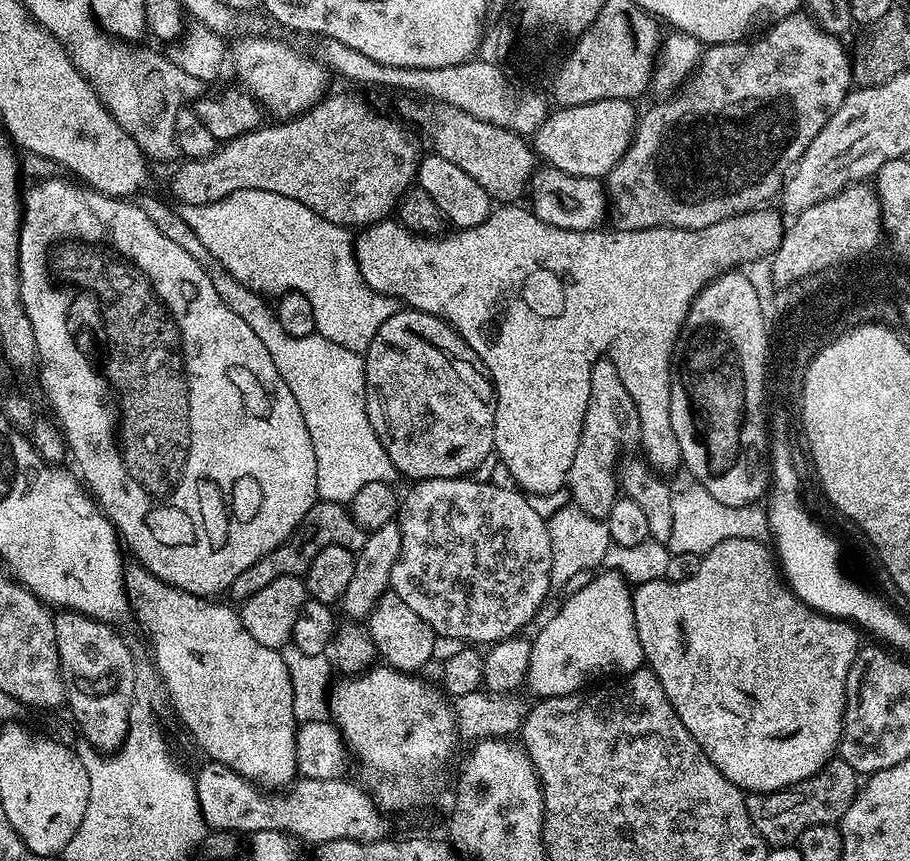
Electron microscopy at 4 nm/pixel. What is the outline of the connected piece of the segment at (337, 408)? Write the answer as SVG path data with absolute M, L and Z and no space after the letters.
M223 270L217 273L212 276L212 284L222 302L230 306L230 310L234 310L234 314L254 330L254 334L258 334L258 342L266 346L266 354L270 354L274 366L278 366L282 382L290 386L290 394L294 394L294 402L298 402L298 410L302 410L318 466L317 497L344 504L350 502L362 486L391 477L394 472L392 463L366 414L361 353L346 350L319 334L286 334L282 322L278 322L275 311L264 301L267 299L261 293L238 283Z

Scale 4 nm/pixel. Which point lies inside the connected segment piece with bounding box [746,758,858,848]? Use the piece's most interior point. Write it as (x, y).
(780, 818)

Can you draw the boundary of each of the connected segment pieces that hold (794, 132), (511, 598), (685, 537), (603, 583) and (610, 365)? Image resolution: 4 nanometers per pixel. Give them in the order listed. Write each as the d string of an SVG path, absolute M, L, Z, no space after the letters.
M793 14L775 21L767 29L765 36L760 36L757 40L747 42L735 42L725 44L713 44L703 49L698 61L698 67L691 77L692 88L685 90L681 96L676 96L673 100L668 100L665 104L660 104L656 108L656 117L652 124L641 123L637 127L636 135L628 152L619 162L613 166L611 172L606 177L606 192L610 197L611 207L616 208L616 220L621 229L629 228L690 228L699 230L708 228L711 224L716 224L720 220L728 220L732 216L739 216L761 207L763 200L770 196L774 197L781 191L785 182L785 173L796 164L812 140L822 130L828 117L840 103L848 96L853 87L852 80L852 60L850 52L844 49L844 44L839 35L820 28L808 16Z
M434 478L433 480L421 480L411 485L412 489L408 493L403 493L402 499L398 504L398 523L400 526L400 533L402 534L402 546L400 552L396 555L396 561L392 567L392 583L390 585L391 591L398 594L398 598L402 598L402 602L406 602L406 606L410 606L410 610L415 610L418 613L418 618L426 618L426 622L434 629L437 636L449 636L450 638L458 638L461 642L469 642L473 645L480 645L480 642L486 642L485 645L492 645L495 642L505 641L507 638L513 637L519 628L524 627L530 623L536 616L536 611L540 608L540 603L543 602L547 596L550 596L551 586L551 548L550 548L550 534L548 533L548 521L543 520L538 516L533 501L529 499L523 491L517 490L515 487L503 488L491 482L483 484L480 480L472 480L476 478L457 478L455 480L443 480L442 478Z
M689 483L689 488L677 491L672 497L674 506L674 527L667 547L673 553L694 554L703 557L718 542L726 542L730 538L750 538L767 541L770 536L770 525L767 511L756 504L746 506L726 506L726 502L718 502L710 490L700 484Z
M609 570L601 576L593 575L582 590L571 593L568 601L549 618L544 629L532 640L530 664L526 669L526 688L533 692L533 697L565 696L579 692L591 676L608 676L611 672L627 674L636 671L645 663L642 642L638 638L638 626L634 620L632 605L633 589L629 581L619 572Z
M600 358L593 363L590 370L590 398L583 405L582 411L584 425L576 444L574 462L568 471L566 489L573 505L587 515L604 518L618 498L617 472L618 461L621 459L620 435L624 432L624 416L631 417L636 411L612 360Z

